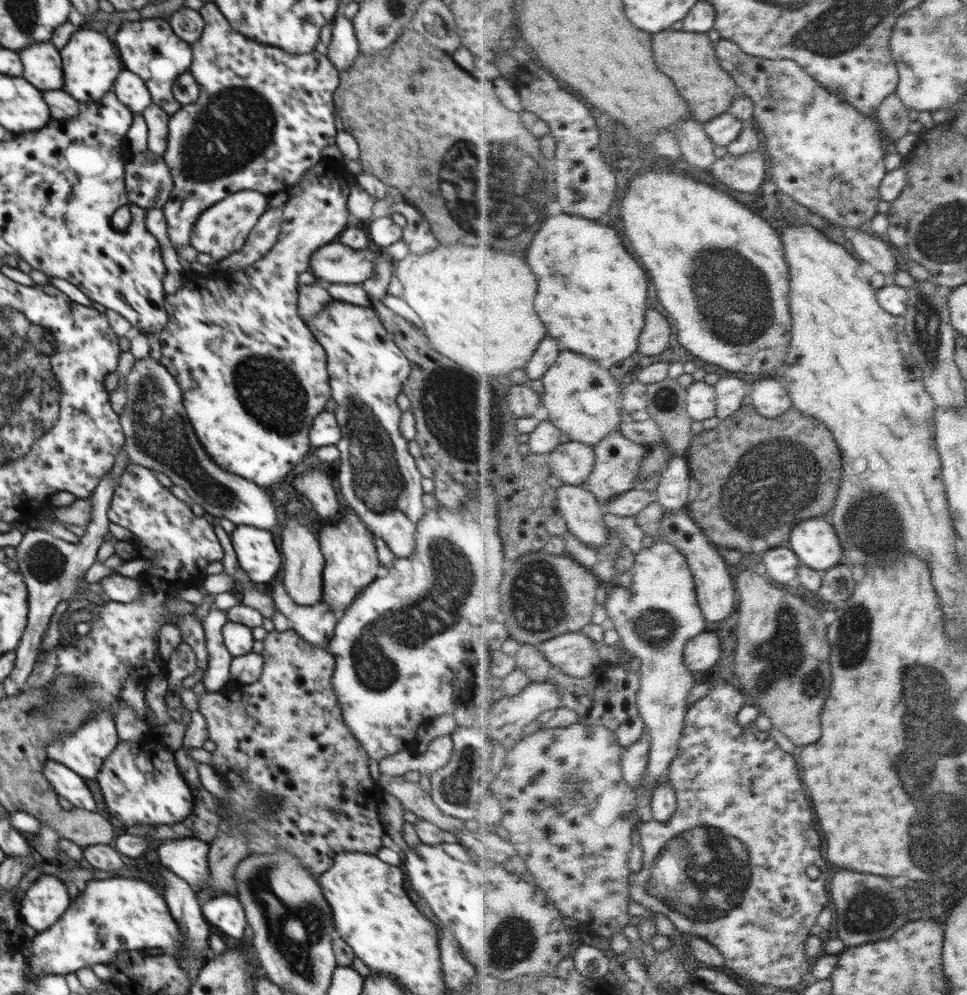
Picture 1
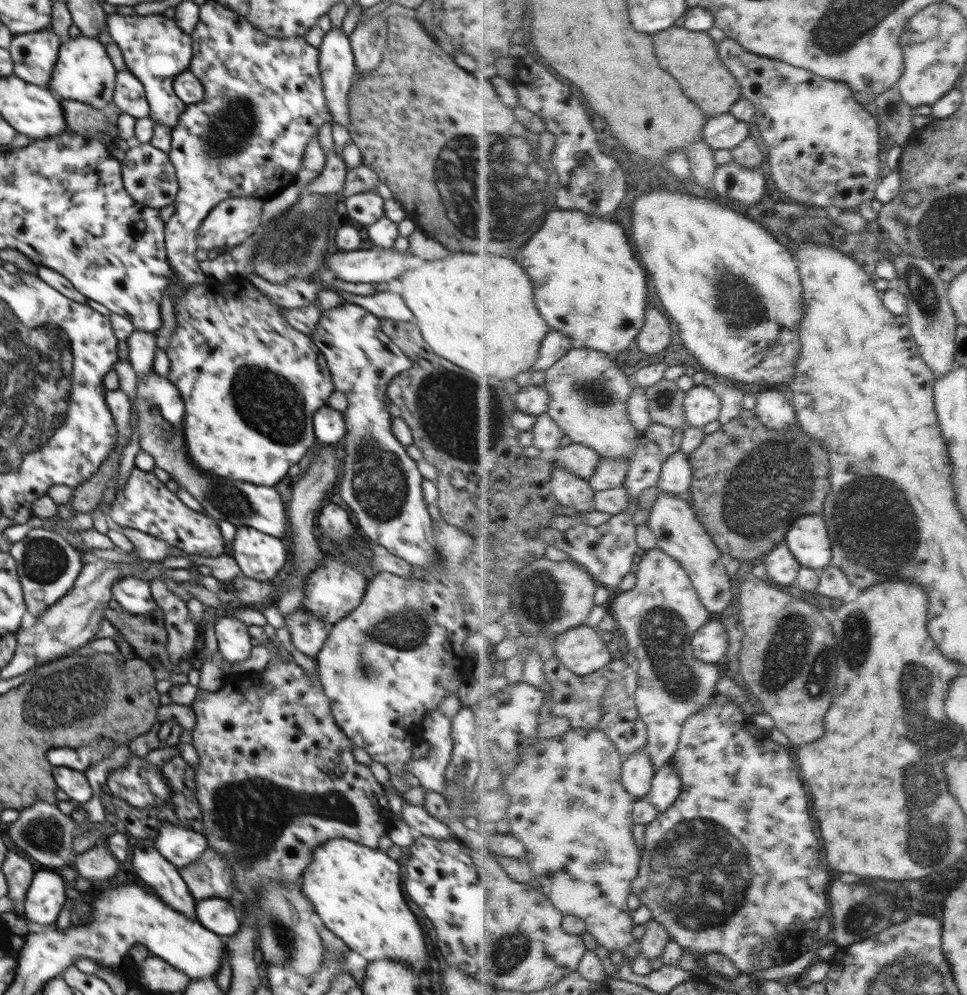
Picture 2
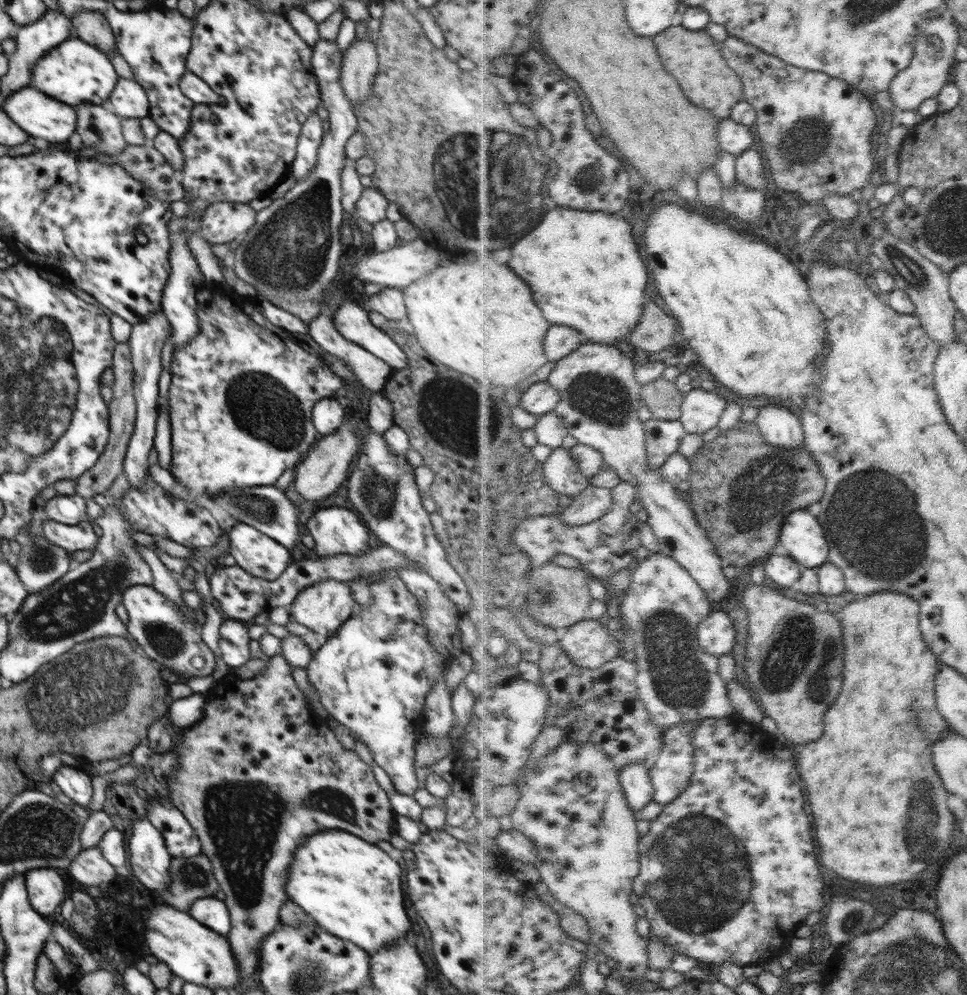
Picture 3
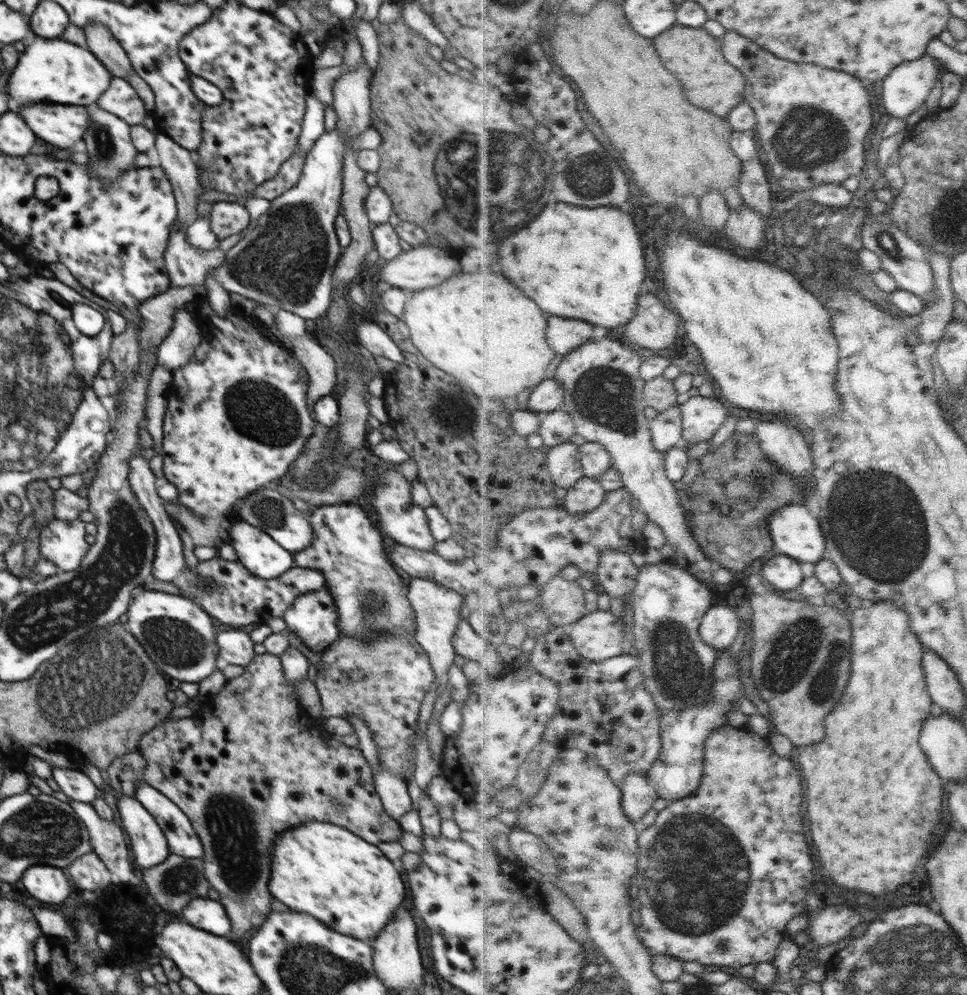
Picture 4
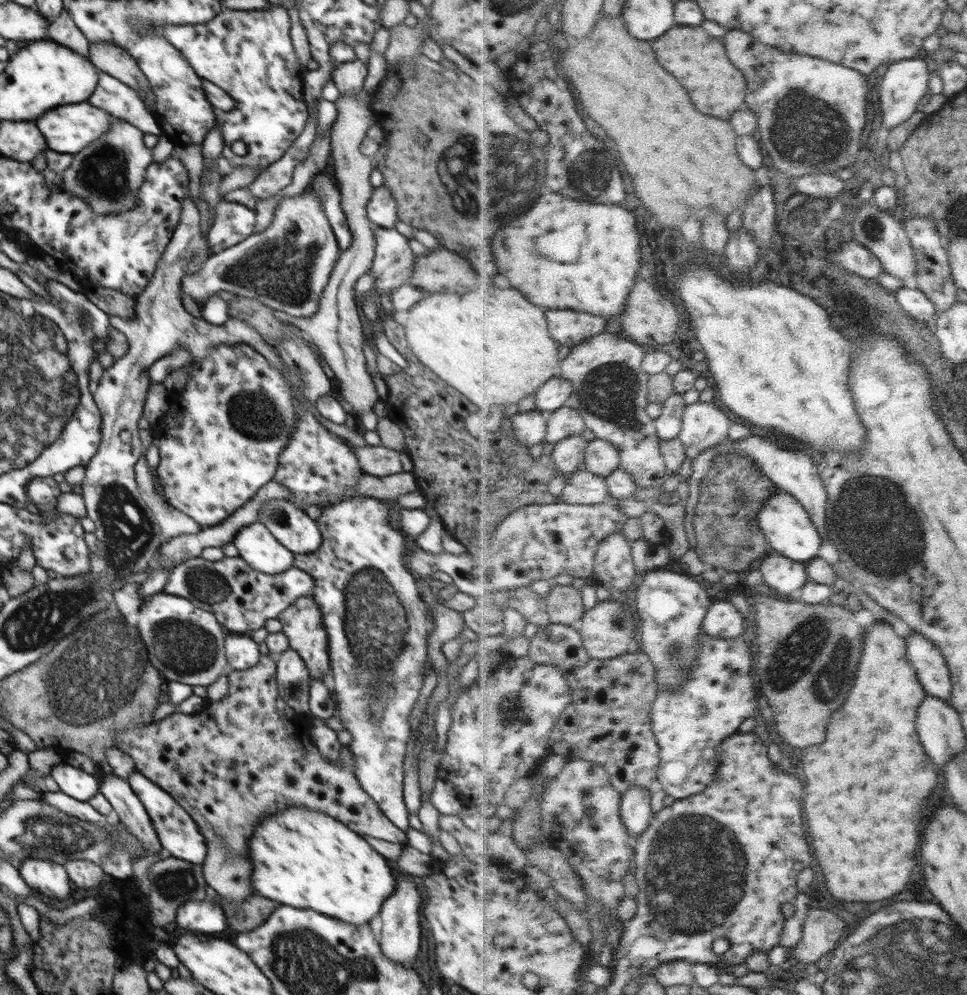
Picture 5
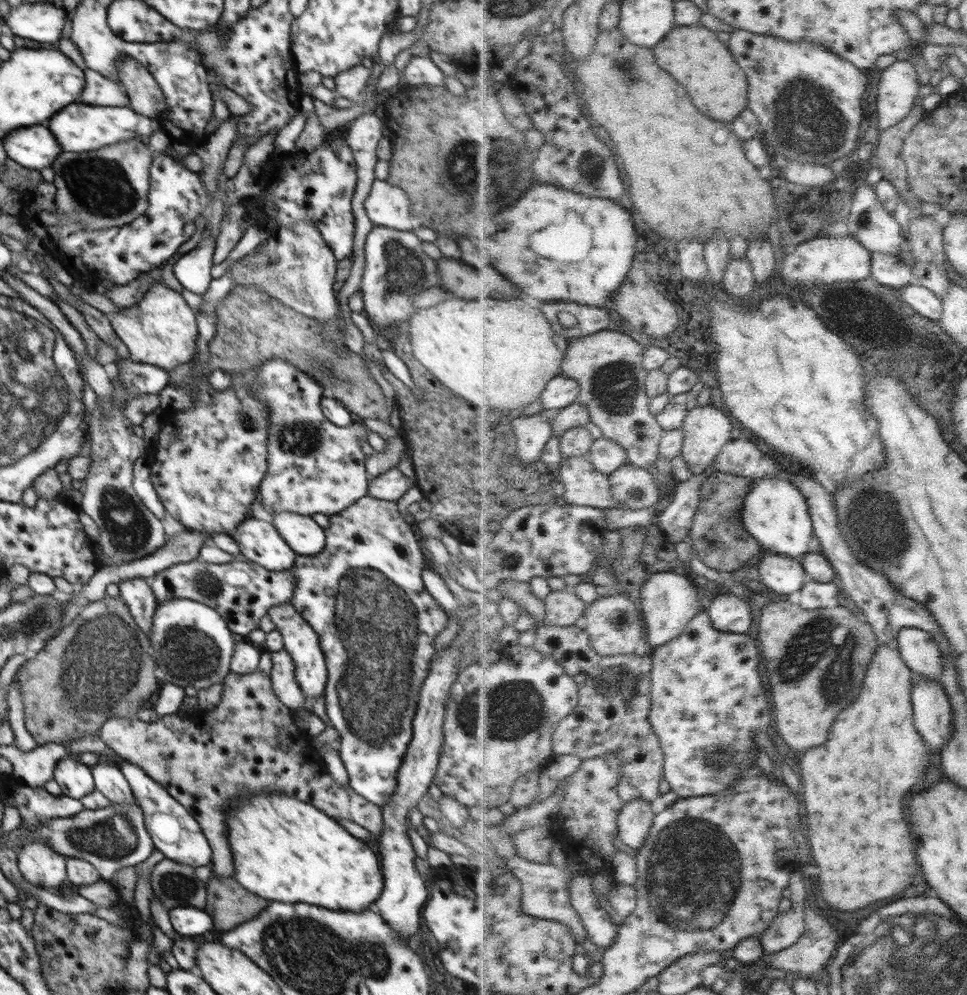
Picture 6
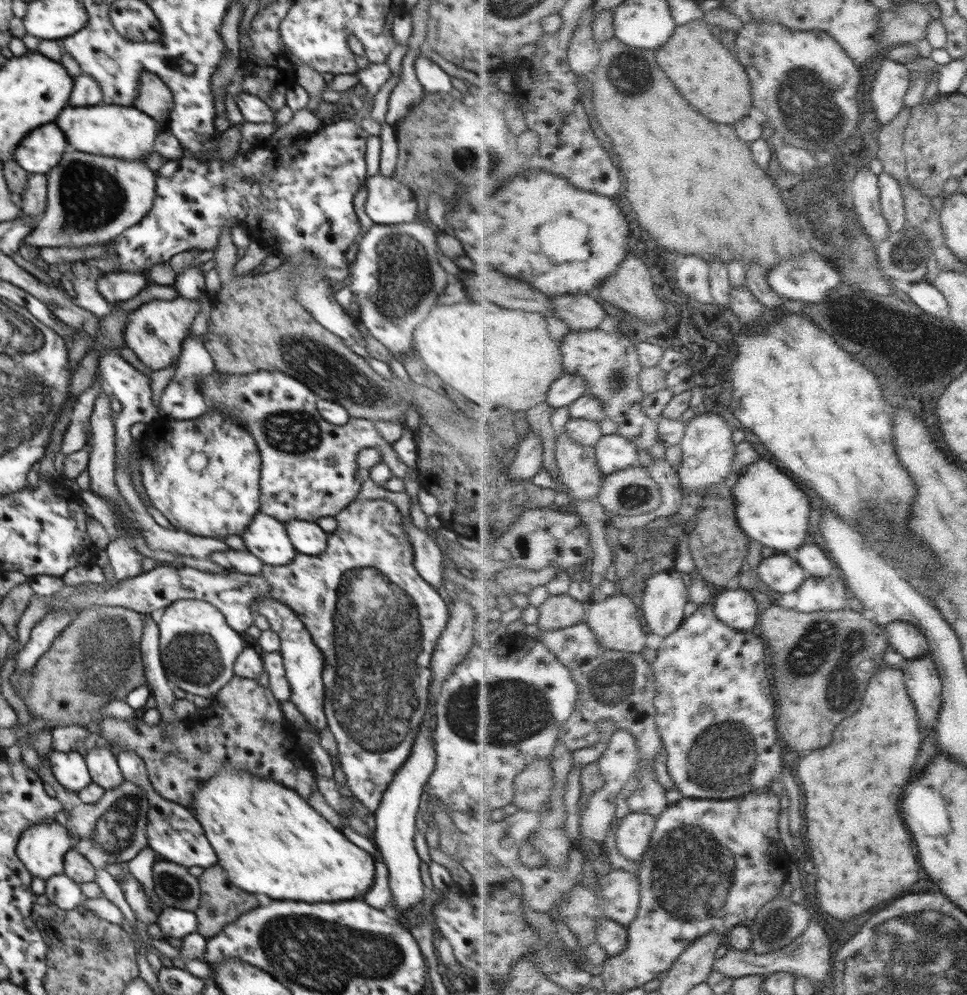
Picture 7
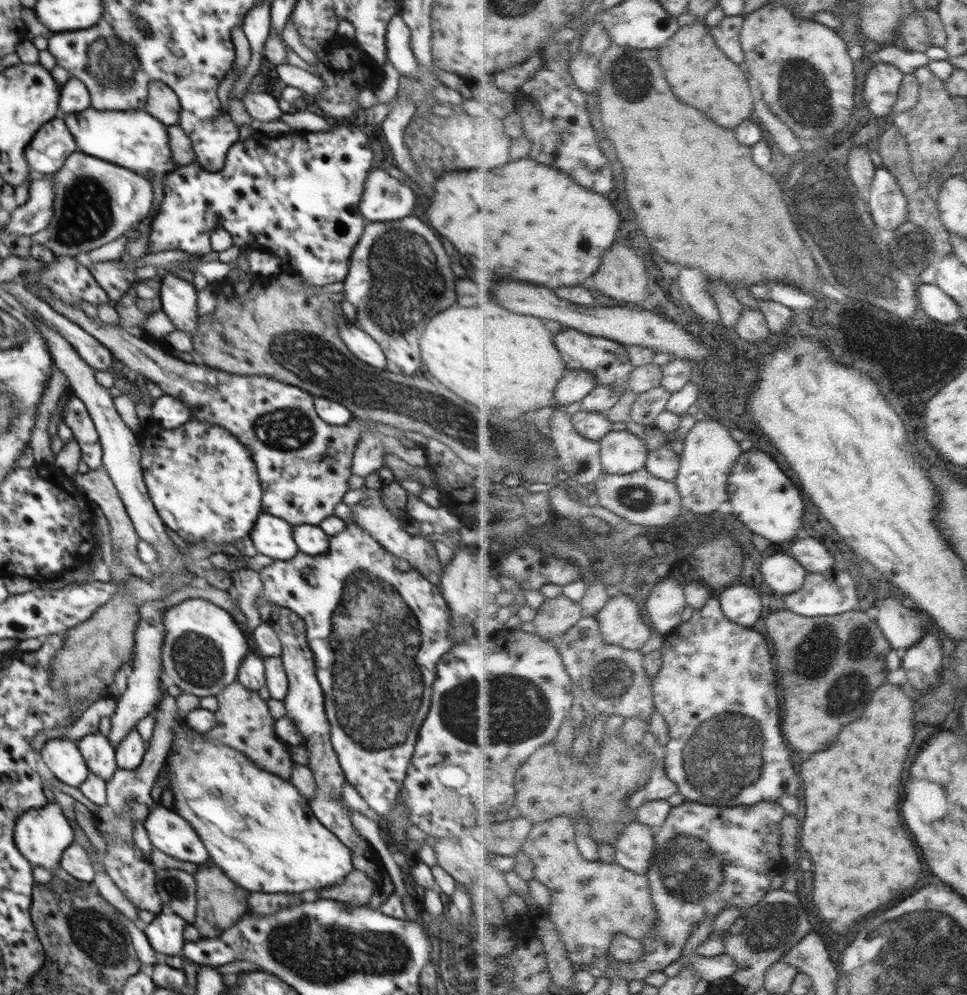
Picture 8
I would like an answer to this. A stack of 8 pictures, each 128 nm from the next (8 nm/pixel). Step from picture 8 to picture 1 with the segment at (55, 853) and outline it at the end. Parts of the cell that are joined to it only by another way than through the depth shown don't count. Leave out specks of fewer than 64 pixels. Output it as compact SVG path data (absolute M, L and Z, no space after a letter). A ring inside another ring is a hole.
M42 873L23 896L19 906L21 918L37 932L52 926L71 902L64 882L52 873Z

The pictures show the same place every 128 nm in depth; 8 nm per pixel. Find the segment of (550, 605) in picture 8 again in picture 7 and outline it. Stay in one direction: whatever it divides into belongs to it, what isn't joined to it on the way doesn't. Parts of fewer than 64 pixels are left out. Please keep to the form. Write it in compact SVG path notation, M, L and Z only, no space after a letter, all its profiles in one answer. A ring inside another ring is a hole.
M569 592L562 595L551 595L540 607L541 616L538 626L540 632L552 632L576 626L586 616L584 602L574 598Z

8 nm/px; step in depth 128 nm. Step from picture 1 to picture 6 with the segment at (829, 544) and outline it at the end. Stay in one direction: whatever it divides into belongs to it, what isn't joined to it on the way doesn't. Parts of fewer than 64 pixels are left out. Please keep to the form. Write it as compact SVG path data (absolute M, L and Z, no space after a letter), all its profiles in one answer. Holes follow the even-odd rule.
M764 477L756 481L752 493L746 497L744 523L763 546L794 558L810 552L810 540L816 534L808 496L796 483L784 478Z

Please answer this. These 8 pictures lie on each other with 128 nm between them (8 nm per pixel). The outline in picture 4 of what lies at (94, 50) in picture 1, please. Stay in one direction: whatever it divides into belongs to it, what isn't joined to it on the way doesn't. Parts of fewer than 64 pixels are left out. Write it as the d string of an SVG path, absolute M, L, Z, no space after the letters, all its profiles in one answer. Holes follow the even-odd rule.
M34 36L26 42L25 50L19 54L18 64L14 66L8 83L2 89L6 90L6 96L8 96L8 111L16 113L20 106L30 106L30 104L50 103L83 107L94 105L102 93L106 92L110 81L112 81L112 76L88 48L76 46L76 44L60 38L46 39Z

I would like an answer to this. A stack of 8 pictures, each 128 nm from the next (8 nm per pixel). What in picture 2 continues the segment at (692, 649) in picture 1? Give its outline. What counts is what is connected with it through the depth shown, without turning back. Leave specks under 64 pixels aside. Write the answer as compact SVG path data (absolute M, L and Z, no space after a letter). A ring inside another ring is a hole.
M712 619L702 626L694 636L694 650L698 658L709 662L719 663L730 650L730 638L726 624L722 620Z

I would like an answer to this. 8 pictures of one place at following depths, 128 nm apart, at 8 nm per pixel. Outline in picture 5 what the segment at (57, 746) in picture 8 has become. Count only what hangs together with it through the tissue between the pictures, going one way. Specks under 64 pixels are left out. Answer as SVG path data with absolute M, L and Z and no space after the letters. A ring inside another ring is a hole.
M62 762L52 766L49 774L64 794L80 801L89 801L99 793L100 781L75 765Z

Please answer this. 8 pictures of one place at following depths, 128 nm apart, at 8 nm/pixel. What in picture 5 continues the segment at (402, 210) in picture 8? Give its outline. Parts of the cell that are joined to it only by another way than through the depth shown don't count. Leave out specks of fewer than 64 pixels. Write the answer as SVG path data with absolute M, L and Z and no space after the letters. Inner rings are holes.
M385 185L373 187L367 204L367 216L377 227L395 228L398 222L398 202Z

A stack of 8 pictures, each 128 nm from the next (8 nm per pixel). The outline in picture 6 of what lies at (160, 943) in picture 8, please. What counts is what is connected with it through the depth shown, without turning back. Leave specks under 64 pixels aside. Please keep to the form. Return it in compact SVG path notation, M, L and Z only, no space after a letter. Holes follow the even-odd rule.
M178 907L169 910L169 918L179 936L201 938L204 932L214 928L214 920L206 910L194 907Z

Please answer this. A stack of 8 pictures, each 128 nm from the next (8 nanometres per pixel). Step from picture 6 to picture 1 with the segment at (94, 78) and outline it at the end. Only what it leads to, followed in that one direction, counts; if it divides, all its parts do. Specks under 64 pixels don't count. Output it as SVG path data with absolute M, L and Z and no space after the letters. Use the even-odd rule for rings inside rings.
M123 69L113 86L118 100L133 114L142 114L152 103L151 94L142 78Z

